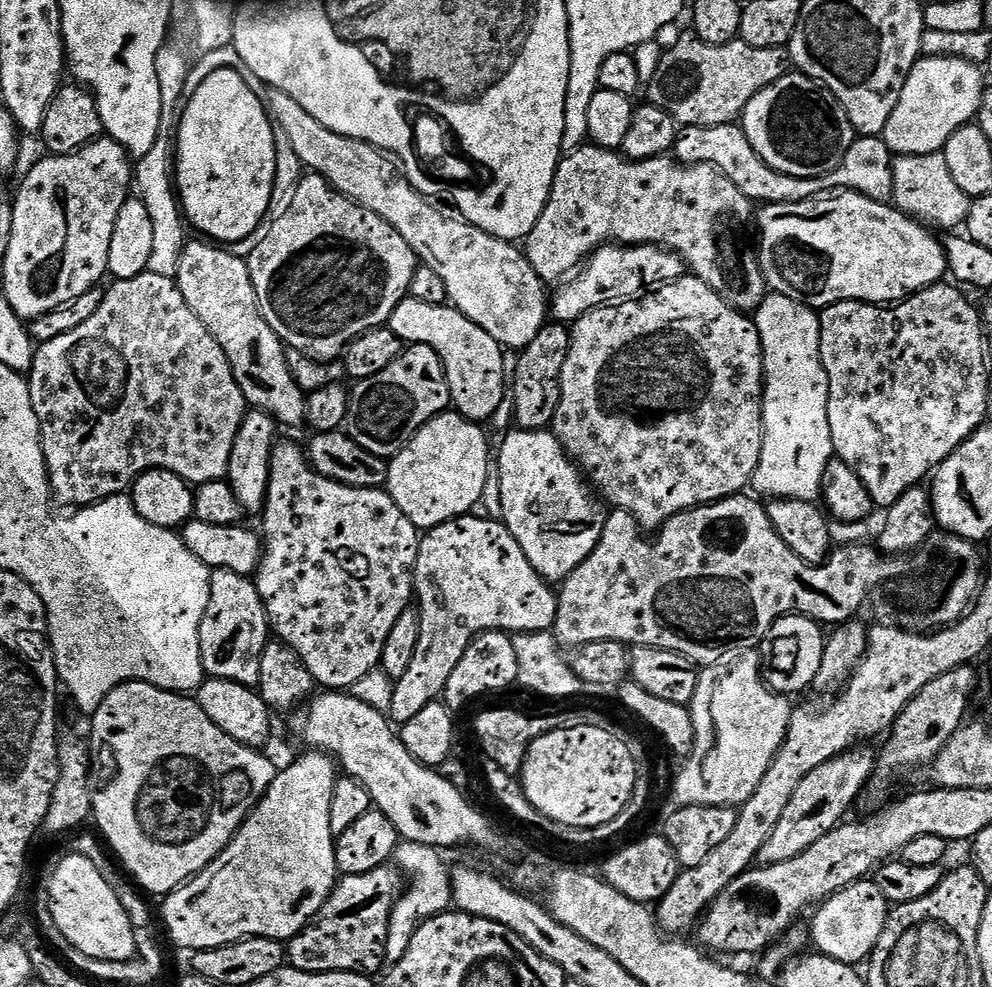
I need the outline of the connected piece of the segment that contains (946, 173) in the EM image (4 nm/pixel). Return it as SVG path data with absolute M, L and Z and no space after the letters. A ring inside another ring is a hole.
M943 152L934 154L918 154L917 156L896 156L892 162L894 170L894 186L892 200L905 216L911 216L925 225L937 224L940 228L960 230L967 225L968 215L973 197L961 190L950 170L946 167Z

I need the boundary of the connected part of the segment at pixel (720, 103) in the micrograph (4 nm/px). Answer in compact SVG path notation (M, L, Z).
M687 30L680 41L665 51L658 66L658 74L647 85L647 99L666 110L680 126L722 126L736 124L743 117L746 106L754 94L766 90L778 78L789 75L790 57L787 48L755 48L739 38L728 44L707 44L695 31Z

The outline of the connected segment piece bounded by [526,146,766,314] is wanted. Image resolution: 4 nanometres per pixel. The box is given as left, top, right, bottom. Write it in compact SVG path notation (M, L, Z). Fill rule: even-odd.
M585 146L567 153L561 159L558 170L554 174L554 182L550 190L548 204L542 210L542 218L538 218L534 230L530 230L530 234L526 238L526 245L528 244L526 255L530 266L538 273L545 285L552 286L557 282L563 281L565 278L571 277L596 249L609 242L613 244L631 244L633 246L637 244L659 244L661 248L667 248L669 252L679 254L684 259L685 265L690 269L691 275L697 276L702 282L706 282L706 286L710 286L727 304L734 306L739 312L752 314L759 308L765 298L766 292L763 287L761 287L762 289L752 288L754 232L753 229L752 232L748 229L751 224L753 227L754 201L746 198L746 194L742 194L742 190L738 190L738 186L734 186L734 182L730 182L730 178L726 178L726 174L722 174L714 166L710 166L709 164L681 164L679 160L673 158L671 155L655 156L649 160L629 160L627 156L611 148Z

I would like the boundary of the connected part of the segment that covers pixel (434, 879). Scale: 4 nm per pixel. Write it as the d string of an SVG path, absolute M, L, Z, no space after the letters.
M406 840L396 847L395 867L404 873L408 881L403 896L390 914L390 926L386 938L386 961L389 965L396 964L398 958L406 954L406 949L410 946L410 938L414 938L416 931L430 917L439 916L441 912L447 912L453 907L452 873L449 865L444 865L444 860L440 856L443 855L437 849L426 846L422 842Z

